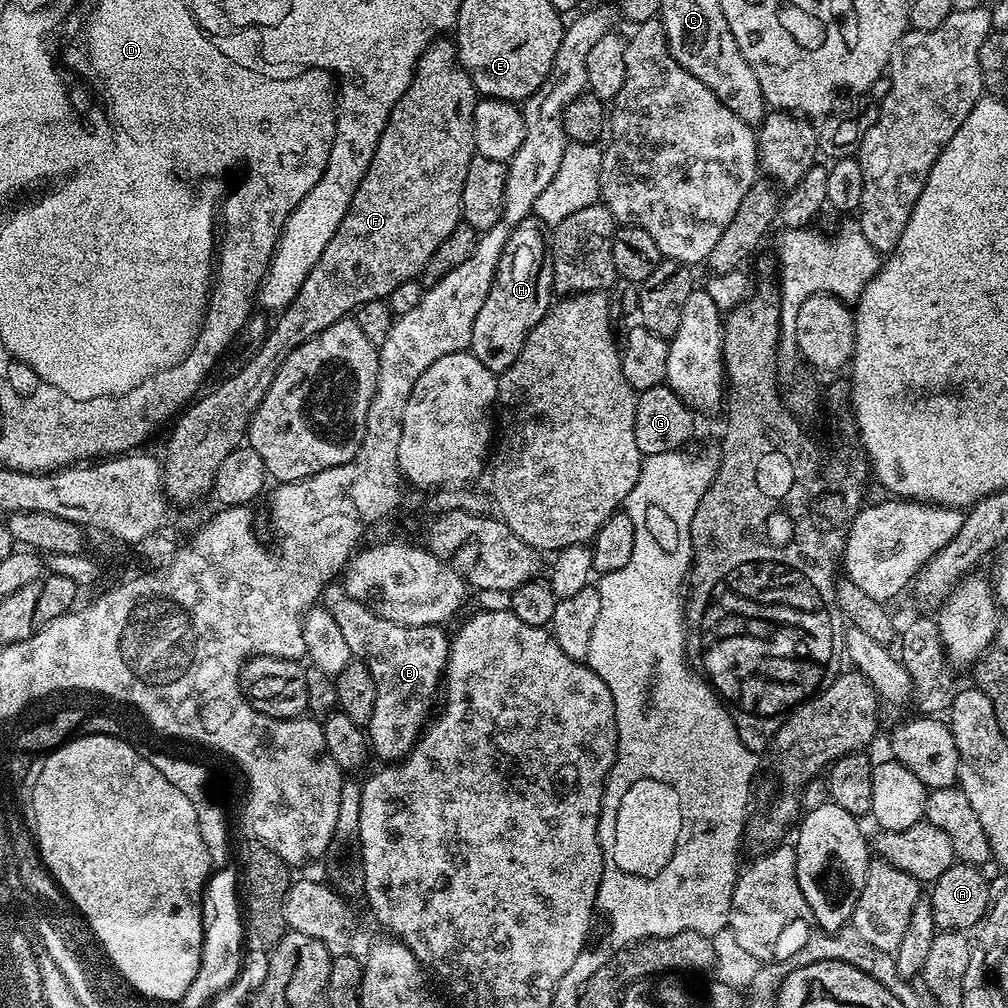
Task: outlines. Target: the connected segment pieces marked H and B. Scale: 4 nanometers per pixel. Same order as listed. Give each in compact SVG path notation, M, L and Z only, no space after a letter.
M529 218L512 229L510 238L502 250L502 258L496 267L496 281L490 286L490 294L486 302L482 302L482 310L478 310L478 318L474 318L471 354L492 373L505 372L514 362L514 358L518 358L530 330L534 330L534 326L538 326L540 319L548 313L553 300L550 236L546 231L546 225L541 220Z
M332 582L324 589L322 606L334 618L334 622L338 622L342 635L346 637L346 646L350 646L353 657L366 658L368 669L371 670L376 683L374 714L366 726L366 735L370 741L371 751L375 755L377 752L384 762L403 761L417 740L420 739L420 733L429 723L430 713L433 711L432 695L435 692L437 695L441 691L444 667L448 664L449 633L444 633L444 628L440 626L408 627L388 621L377 615L364 602L348 596L343 583L340 582Z

